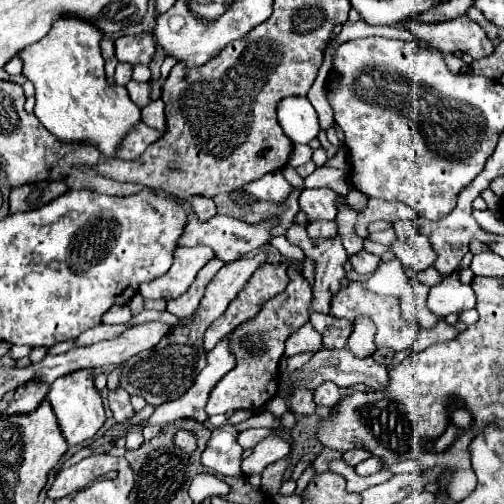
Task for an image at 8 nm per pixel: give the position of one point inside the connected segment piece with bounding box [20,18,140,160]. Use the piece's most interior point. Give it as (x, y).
(73, 100)

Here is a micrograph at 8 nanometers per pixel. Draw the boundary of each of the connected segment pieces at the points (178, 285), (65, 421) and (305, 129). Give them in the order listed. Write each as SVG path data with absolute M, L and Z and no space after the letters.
M208 246L194 248L176 248L172 268L156 280L144 282L142 286L166 286L166 292L186 292L194 282L198 270L214 258L214 252Z
M88 368L70 372L68 376L62 376L60 380L54 380L50 384L50 392L48 392L46 398L52 404L52 410L54 410L56 418L60 420L60 428L62 428L64 438L70 446L82 444L82 442L94 438L94 434L102 428L102 424L106 420L100 392L94 386L94 372L88 370Z
M306 96L284 98L278 104L278 122L294 144L308 144L320 132L318 114Z

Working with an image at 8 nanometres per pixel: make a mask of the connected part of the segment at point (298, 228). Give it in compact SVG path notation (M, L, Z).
M294 224L288 232L286 238L300 246L314 262L315 287L320 288L321 297L312 297L309 307L309 314L312 312L321 312L328 314L330 312L330 296L340 290L340 282L346 276L344 264L348 260L348 254L344 252L342 240L338 236L330 240L310 240L302 224Z

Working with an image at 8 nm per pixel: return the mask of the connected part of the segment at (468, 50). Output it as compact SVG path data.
M460 16L440 24L414 22L410 30L416 38L430 42L442 52L470 54L474 60L486 58L494 52L494 44L488 40L486 32L468 16Z

